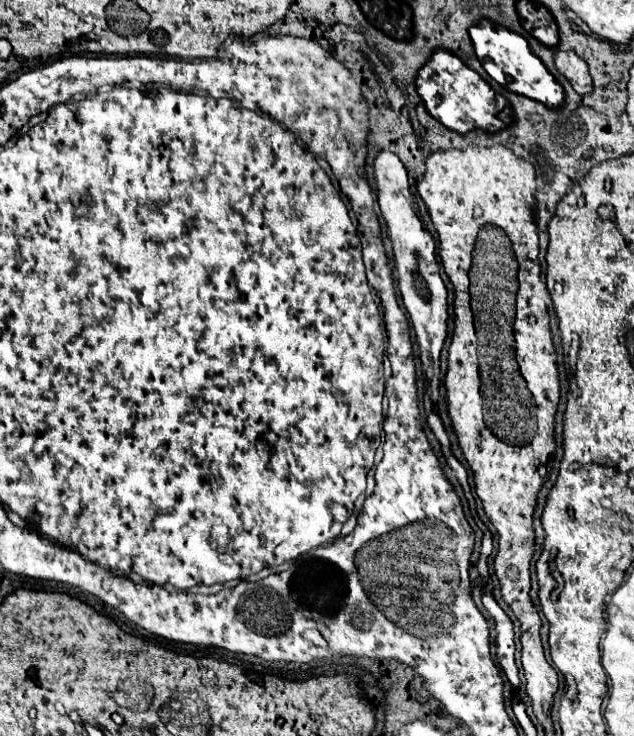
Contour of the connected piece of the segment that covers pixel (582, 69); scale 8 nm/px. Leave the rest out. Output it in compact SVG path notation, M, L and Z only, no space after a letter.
M555 50L555 66L571 82L571 86L577 94L591 94L593 92L589 68L587 68L585 60L581 60L573 50L569 50L569 52Z

